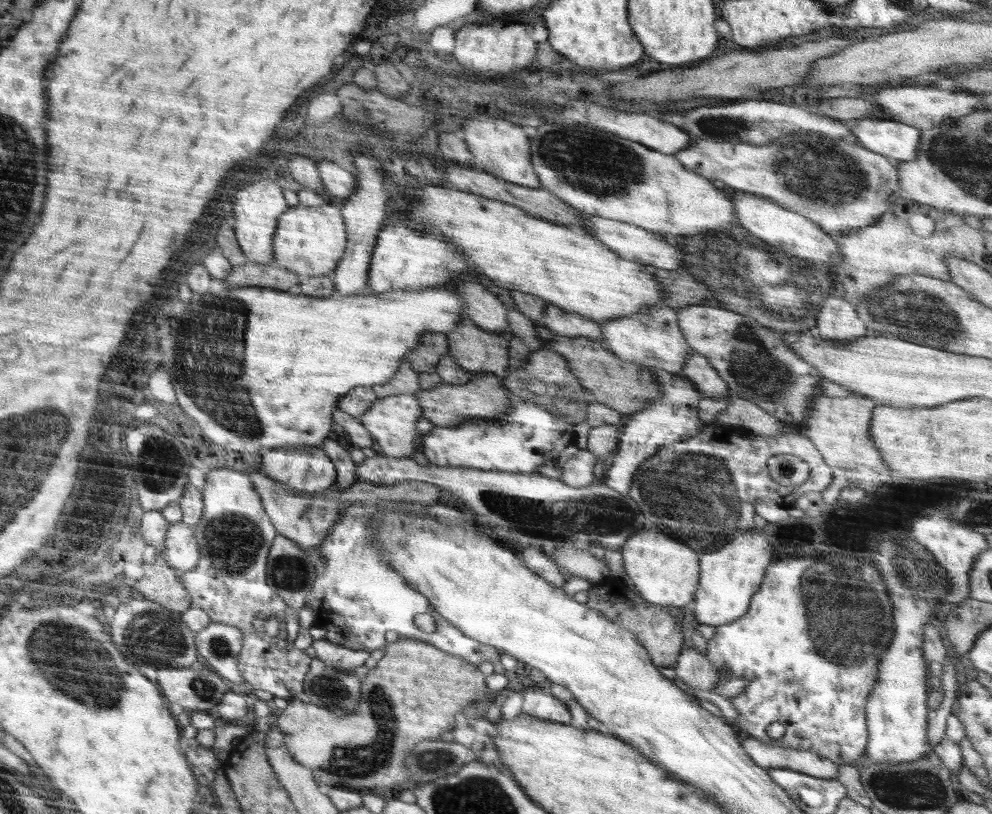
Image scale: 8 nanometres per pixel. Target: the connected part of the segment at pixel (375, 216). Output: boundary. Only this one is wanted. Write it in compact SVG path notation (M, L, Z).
M358 153L352 156L352 162L358 170L356 174L356 190L348 198L339 202L339 207L346 225L346 250L340 258L334 272L335 296L345 297L365 292L368 282L368 268L377 243L378 232L382 230L382 221L385 220L384 211L388 196L382 184L384 181L384 170L380 162L369 153Z

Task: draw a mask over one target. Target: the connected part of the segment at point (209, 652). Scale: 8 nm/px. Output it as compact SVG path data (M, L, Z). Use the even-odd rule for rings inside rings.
M211 622L195 633L197 652L222 678L242 684L245 680L237 666L243 643L242 632L235 626Z

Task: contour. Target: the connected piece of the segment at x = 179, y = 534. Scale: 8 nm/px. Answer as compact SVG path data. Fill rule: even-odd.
M182 522L172 524L168 528L164 545L163 557L180 574L196 568L196 564L201 558L201 552L199 552L198 540L190 526L186 526Z

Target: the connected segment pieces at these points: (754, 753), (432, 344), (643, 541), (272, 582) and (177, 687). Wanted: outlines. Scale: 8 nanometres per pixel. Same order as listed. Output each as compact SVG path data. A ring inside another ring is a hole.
M741 735L741 742L746 754L764 769L789 768L824 779L834 779L838 776L838 764L809 750L764 744L748 735Z
M424 332L420 344L412 348L405 357L411 370L417 373L436 373L438 360L448 352L447 336L442 332Z
M652 529L640 530L628 540L619 543L626 579L633 589L649 603L662 607L691 606L699 582L698 556L692 548L678 544Z
M277 535L266 563L268 586L294 612L305 606L316 572L308 551L297 545L294 540Z
M162 668L156 674L161 694L165 699L168 698L169 704L179 704L191 712L212 712L228 690L222 678L210 670Z

